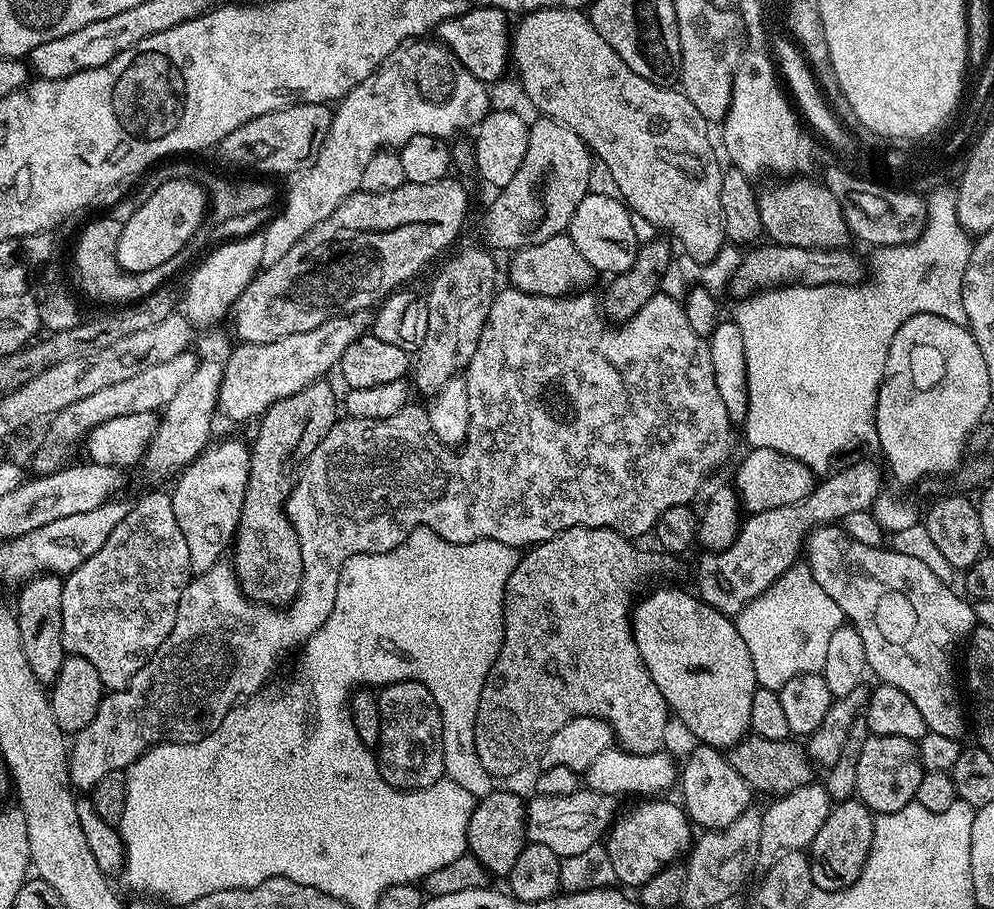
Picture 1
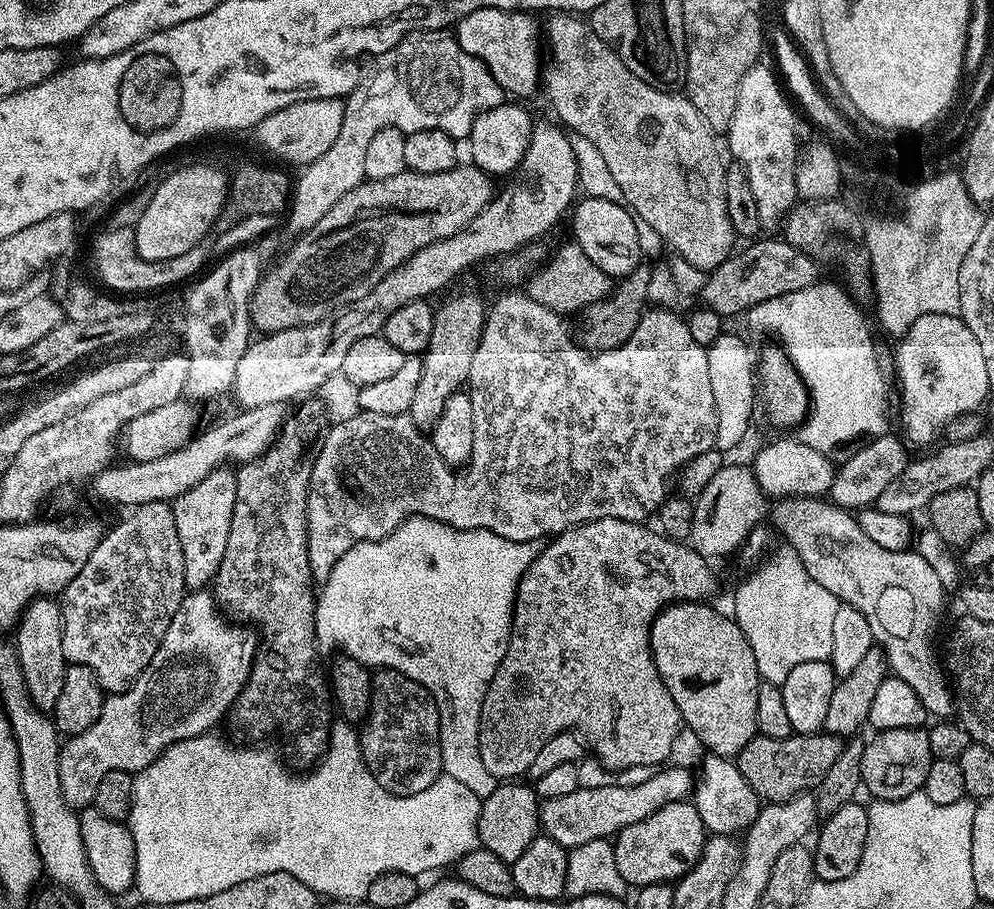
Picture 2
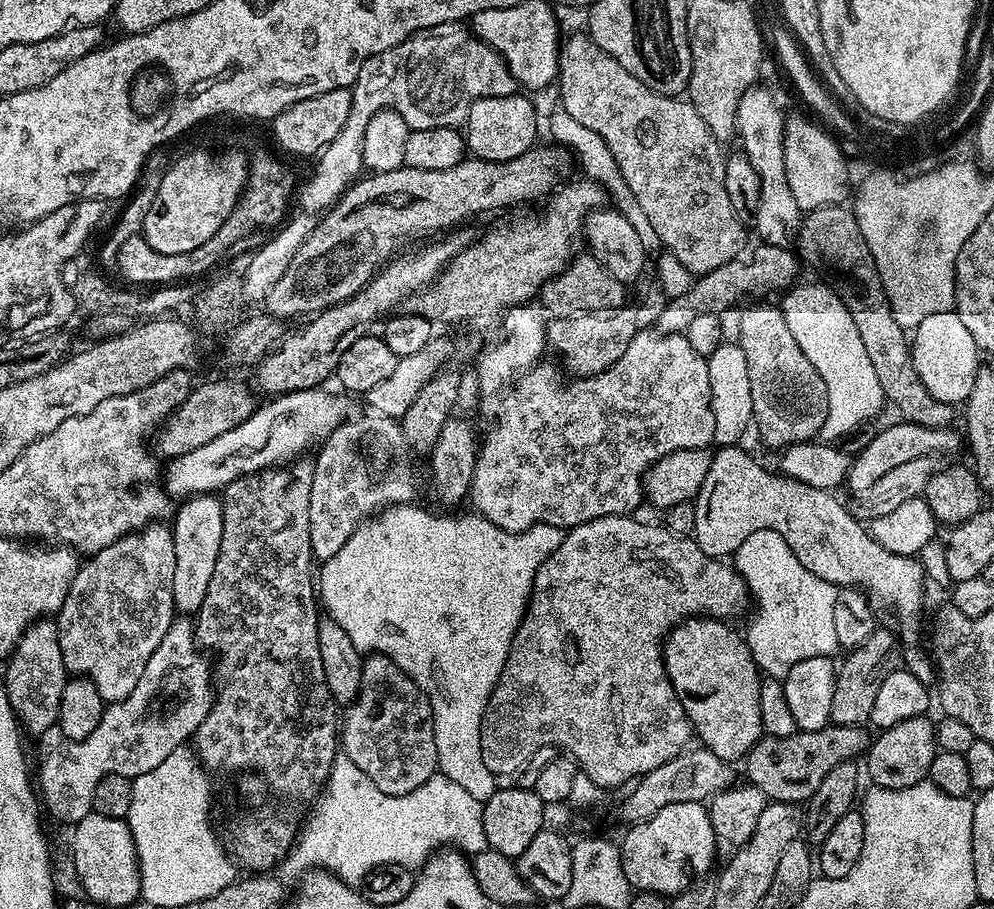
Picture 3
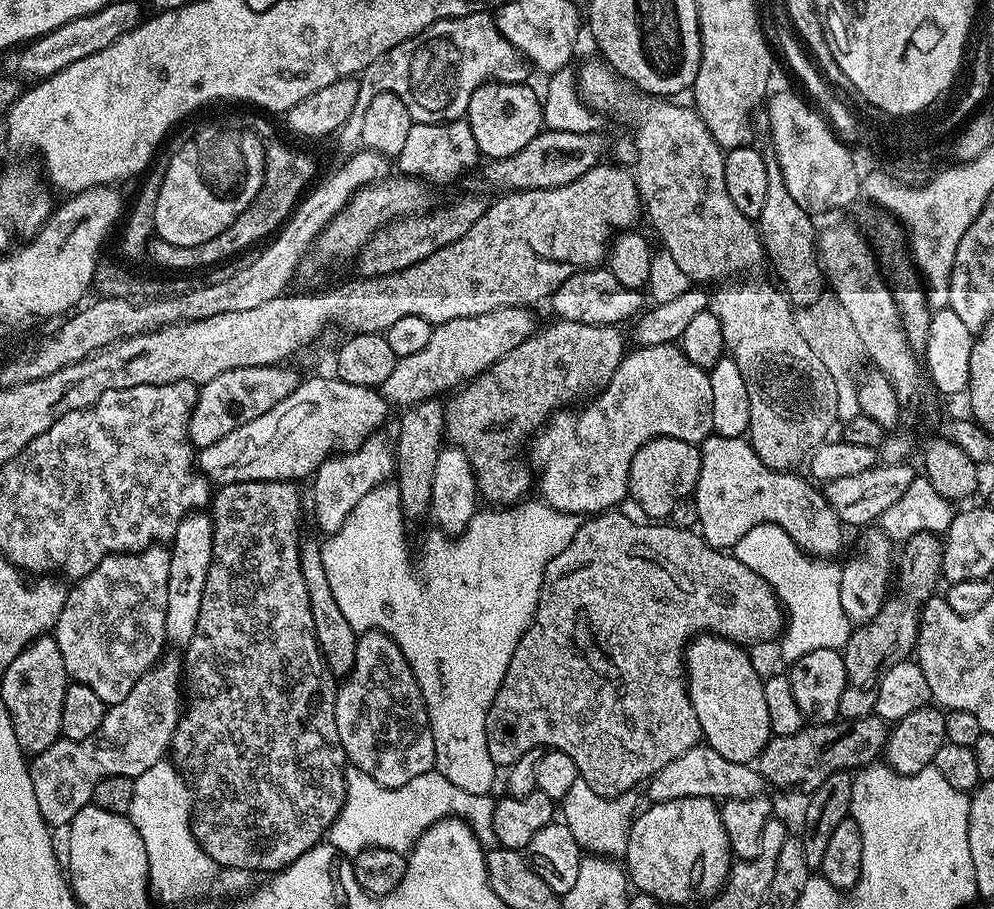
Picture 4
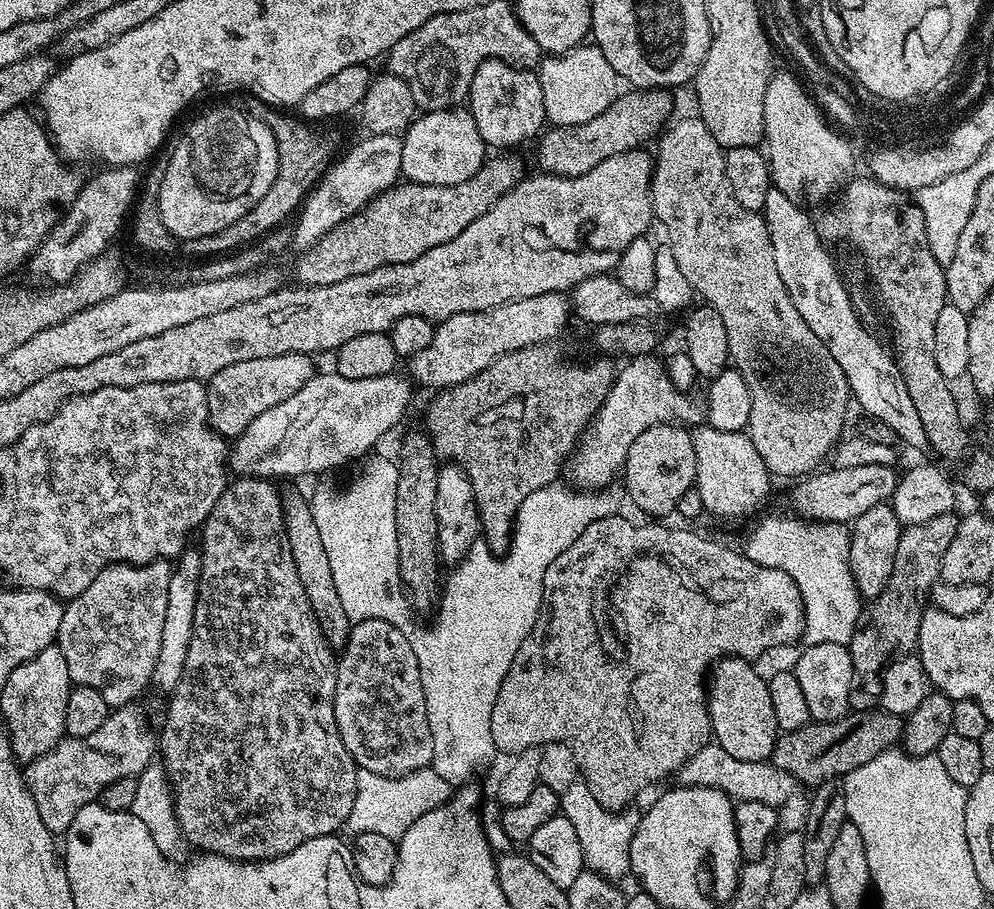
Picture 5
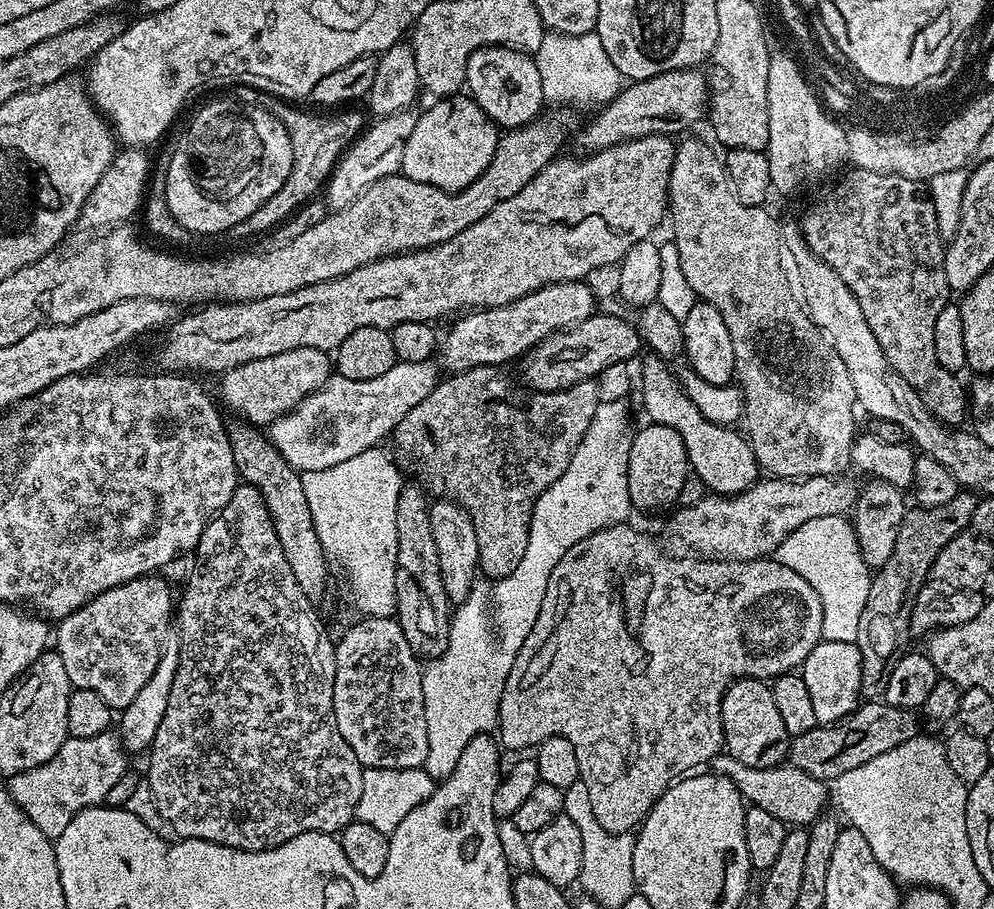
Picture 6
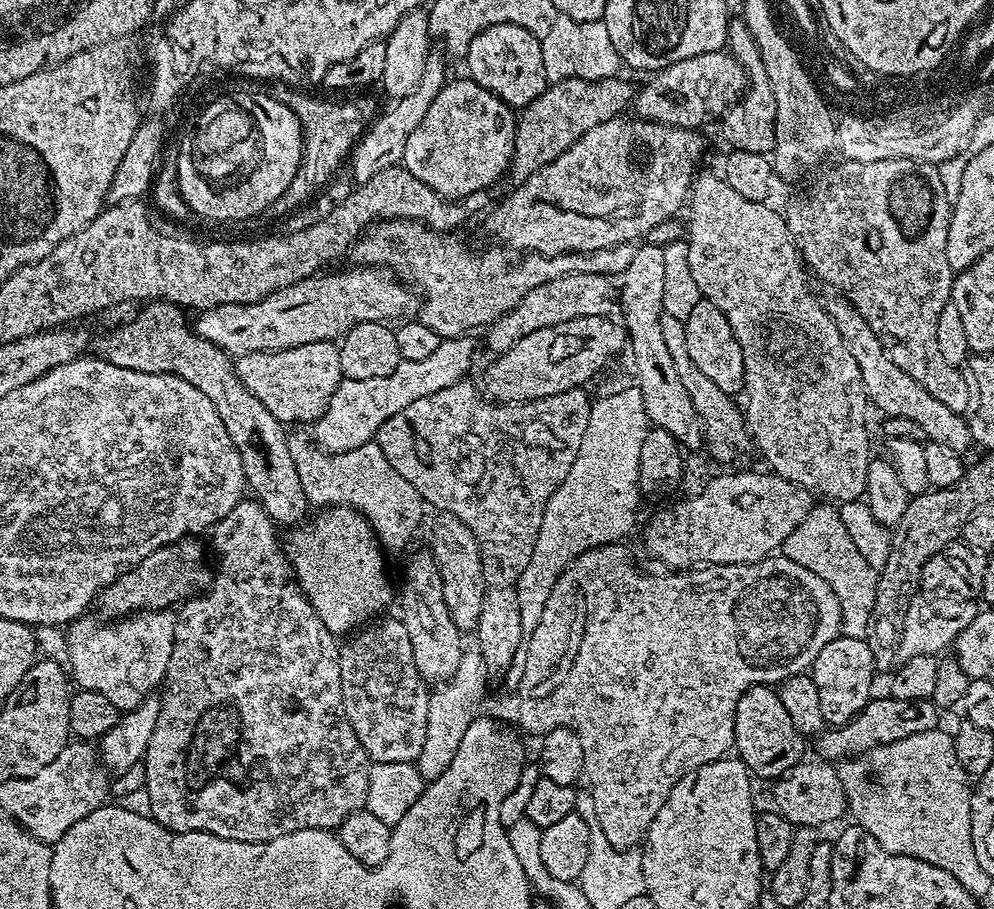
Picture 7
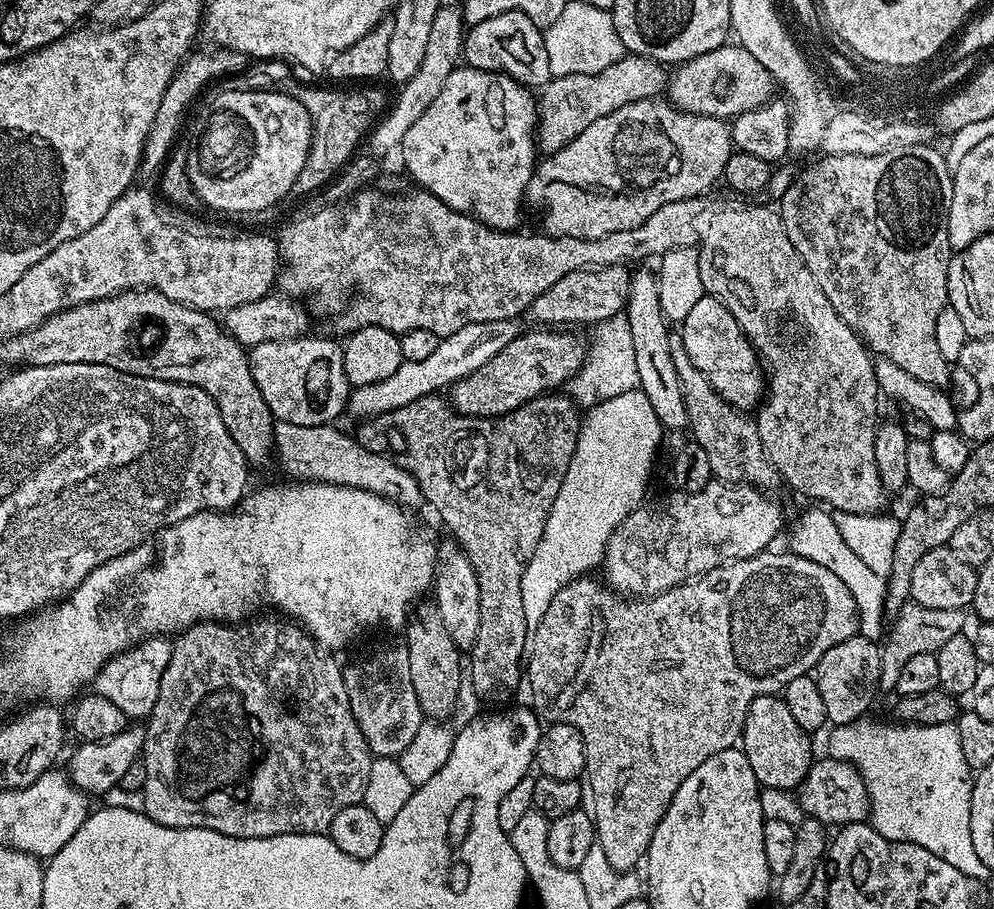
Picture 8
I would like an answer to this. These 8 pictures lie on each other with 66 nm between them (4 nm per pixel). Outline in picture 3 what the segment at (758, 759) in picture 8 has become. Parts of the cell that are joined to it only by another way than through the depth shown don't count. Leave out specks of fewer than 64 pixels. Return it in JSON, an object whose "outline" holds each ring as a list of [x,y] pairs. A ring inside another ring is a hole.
{"outline":[[[692,616],[675,625],[664,642],[664,665],[674,690],[686,710],[692,724],[695,739],[709,752],[729,762],[743,761],[750,749],[764,736],[762,710],[758,702],[758,690],[762,679],[747,639],[731,628],[731,623],[715,616]]]}

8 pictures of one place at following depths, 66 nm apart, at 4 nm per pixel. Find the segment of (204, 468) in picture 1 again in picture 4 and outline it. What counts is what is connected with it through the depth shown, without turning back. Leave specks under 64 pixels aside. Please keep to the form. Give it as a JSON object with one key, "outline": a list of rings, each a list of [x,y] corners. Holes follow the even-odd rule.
{"outline":[[[207,511],[192,512],[182,522],[170,541],[170,582],[166,586],[166,634],[169,645],[186,646],[194,638],[198,610],[202,610],[202,590],[206,590],[206,574],[214,550],[214,526]]]}

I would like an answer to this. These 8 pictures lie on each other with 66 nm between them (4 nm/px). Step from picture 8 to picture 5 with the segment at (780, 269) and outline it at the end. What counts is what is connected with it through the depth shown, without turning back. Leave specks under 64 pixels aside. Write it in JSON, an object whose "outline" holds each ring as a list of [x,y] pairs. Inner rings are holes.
{"outline":[[[673,119],[661,131],[658,143],[655,145],[657,148],[654,148],[652,211],[658,224],[661,224],[668,231],[667,243],[672,246],[674,259],[678,262],[683,277],[692,287],[693,293],[699,298],[701,296],[704,299],[701,301],[707,307],[714,309],[718,318],[722,318],[722,323],[726,326],[728,354],[731,363],[736,371],[742,374],[742,378],[746,378],[746,386],[750,386],[752,409],[746,431],[754,442],[754,450],[758,450],[758,454],[762,454],[762,462],[766,462],[768,471],[777,477],[796,476],[795,478],[803,478],[821,467],[820,460],[826,459],[827,456],[829,459],[830,453],[835,449],[845,431],[845,429],[843,430],[844,415],[848,412],[848,404],[850,405],[850,393],[846,378],[842,374],[842,366],[838,366],[838,362],[834,362],[830,350],[826,350],[826,346],[820,341],[818,334],[814,334],[814,330],[810,330],[810,326],[806,326],[806,322],[802,322],[802,314],[798,314],[798,310],[794,310],[794,302],[790,302],[790,294],[786,290],[786,286],[782,286],[782,277],[778,275],[778,266],[774,266],[774,246],[770,244],[770,234],[766,230],[763,215],[743,208],[738,202],[738,198],[734,198],[734,194],[730,190],[730,182],[726,178],[726,166],[724,165],[725,149],[720,147],[714,134],[710,134],[710,130],[706,130],[706,126],[700,119],[675,120]]]}

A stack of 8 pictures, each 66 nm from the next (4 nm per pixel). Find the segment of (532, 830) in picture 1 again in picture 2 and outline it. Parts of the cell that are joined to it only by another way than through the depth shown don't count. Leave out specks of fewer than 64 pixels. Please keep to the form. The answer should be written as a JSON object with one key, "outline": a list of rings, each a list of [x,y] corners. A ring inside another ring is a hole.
{"outline":[[[661,767],[646,780],[637,779],[636,784],[610,782],[597,788],[579,788],[574,794],[566,794],[566,798],[543,801],[540,806],[543,835],[558,842],[558,846],[571,850],[586,846],[586,842],[615,837],[626,826],[634,826],[634,822],[650,818],[650,814],[662,810],[662,806],[687,801],[694,792],[693,769],[691,772],[688,768],[668,767]]]}

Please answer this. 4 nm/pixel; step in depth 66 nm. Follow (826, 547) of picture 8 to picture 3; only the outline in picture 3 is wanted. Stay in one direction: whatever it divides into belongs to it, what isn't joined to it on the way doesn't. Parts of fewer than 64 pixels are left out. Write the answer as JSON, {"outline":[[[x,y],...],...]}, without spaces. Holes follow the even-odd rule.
{"outline":[[[758,530],[758,534],[750,534],[734,554],[734,567],[748,583],[754,608],[756,604],[746,639],[754,662],[765,677],[783,678],[792,664],[806,658],[832,656],[840,648],[834,628],[837,589],[810,574],[778,533]]]}

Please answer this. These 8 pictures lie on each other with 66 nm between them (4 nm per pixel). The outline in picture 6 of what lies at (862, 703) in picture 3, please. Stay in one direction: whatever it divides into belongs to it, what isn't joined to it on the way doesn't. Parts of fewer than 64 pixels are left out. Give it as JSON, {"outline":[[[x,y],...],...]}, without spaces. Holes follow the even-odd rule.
{"outline":[[[960,490],[950,502],[942,502],[942,506],[916,506],[907,513],[890,558],[867,585],[862,618],[858,618],[858,638],[854,643],[862,654],[862,692],[865,697],[881,695],[881,685],[888,679],[898,657],[909,647],[916,595],[929,583],[932,563],[938,554],[942,554],[942,546],[971,525],[976,501],[977,497],[971,491]]]}

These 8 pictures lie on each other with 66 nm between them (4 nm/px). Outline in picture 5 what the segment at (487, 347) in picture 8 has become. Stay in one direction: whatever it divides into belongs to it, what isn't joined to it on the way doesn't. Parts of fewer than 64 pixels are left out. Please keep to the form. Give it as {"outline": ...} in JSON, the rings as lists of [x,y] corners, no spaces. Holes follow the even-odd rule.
{"outline":[[[328,370],[314,374],[298,394],[290,394],[286,402],[270,406],[246,430],[235,437],[226,461],[237,477],[277,478],[276,476],[312,476],[315,472],[328,472],[340,468],[359,456],[367,457],[372,447],[399,422],[412,400],[414,384],[407,375],[393,374],[378,378],[342,378]]]}

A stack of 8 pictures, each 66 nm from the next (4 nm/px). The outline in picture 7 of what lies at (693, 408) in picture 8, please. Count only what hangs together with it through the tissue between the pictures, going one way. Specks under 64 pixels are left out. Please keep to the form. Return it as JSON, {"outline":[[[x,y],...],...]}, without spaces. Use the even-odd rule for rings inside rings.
{"outline":[[[663,315],[660,318],[662,342],[666,342],[666,351],[678,370],[678,378],[682,378],[682,386],[690,394],[690,402],[694,402],[694,410],[700,419],[700,431],[704,434],[704,444],[707,455],[713,461],[736,460],[747,448],[753,447],[754,441],[748,431],[748,421],[739,403],[735,404],[733,397],[727,392],[718,390],[698,366],[694,366],[690,358],[690,349],[686,347],[686,326],[683,320]]]}

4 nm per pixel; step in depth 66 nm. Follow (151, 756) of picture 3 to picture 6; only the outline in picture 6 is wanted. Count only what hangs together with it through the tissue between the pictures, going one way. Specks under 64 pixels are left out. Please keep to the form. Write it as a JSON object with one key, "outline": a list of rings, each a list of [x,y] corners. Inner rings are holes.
{"outline":[[[109,730],[94,738],[69,738],[62,750],[50,758],[50,762],[7,777],[8,792],[14,802],[27,814],[30,822],[42,830],[42,834],[49,838],[58,837],[62,830],[66,830],[66,826],[70,826],[70,818],[74,818],[74,814],[103,805],[114,782],[118,782],[118,778],[129,771],[129,753],[123,739],[114,733]]]}

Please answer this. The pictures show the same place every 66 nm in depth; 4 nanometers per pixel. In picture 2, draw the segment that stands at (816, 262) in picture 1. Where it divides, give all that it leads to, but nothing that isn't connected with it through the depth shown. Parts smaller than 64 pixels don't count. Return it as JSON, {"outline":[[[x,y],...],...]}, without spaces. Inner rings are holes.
{"outline":[[[782,238],[764,239],[749,243],[752,245],[741,252],[740,249],[733,251],[728,259],[707,273],[702,291],[703,307],[714,310],[722,318],[736,316],[739,312],[741,315],[770,298],[778,298],[794,290],[806,290],[806,286],[821,279],[821,265],[806,254],[802,254],[802,250],[794,250],[794,246],[790,246]]]}

